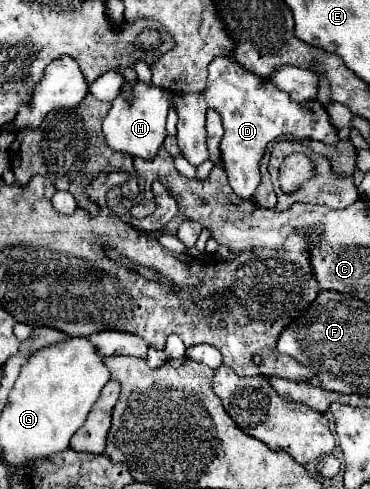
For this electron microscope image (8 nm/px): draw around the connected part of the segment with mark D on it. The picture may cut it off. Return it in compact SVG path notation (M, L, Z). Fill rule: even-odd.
M215 58L209 64L205 102L223 118L223 128L225 128L221 140L223 170L227 174L229 186L241 200L249 200L255 194L261 182L259 164L265 156L267 144L275 140L275 132L293 138L307 138L307 140L321 140L321 142L339 140L337 130L329 122L327 110L317 100L295 102L285 92L281 92L269 78L261 78L241 68L241 64L237 64L231 58Z

